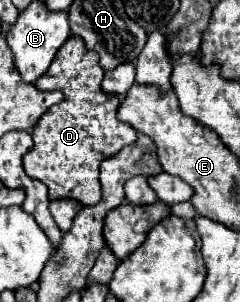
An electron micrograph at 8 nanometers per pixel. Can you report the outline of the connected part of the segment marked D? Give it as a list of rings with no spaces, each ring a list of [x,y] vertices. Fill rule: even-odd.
[[[70,36],[58,50],[48,72],[40,80],[36,80],[36,88],[60,90],[64,94],[64,100],[44,112],[40,122],[34,126],[34,148],[24,156],[24,170],[30,178],[36,178],[48,186],[50,200],[72,198],[82,202],[84,206],[100,202],[100,154],[112,156],[124,146],[134,144],[138,138],[138,132],[134,128],[122,124],[116,118],[120,106],[118,98],[122,98],[130,90],[130,86],[134,84],[134,76],[134,64],[120,64],[118,68],[104,74],[98,64],[96,52],[88,50],[80,36]],[[110,94],[116,94],[118,98]]]

